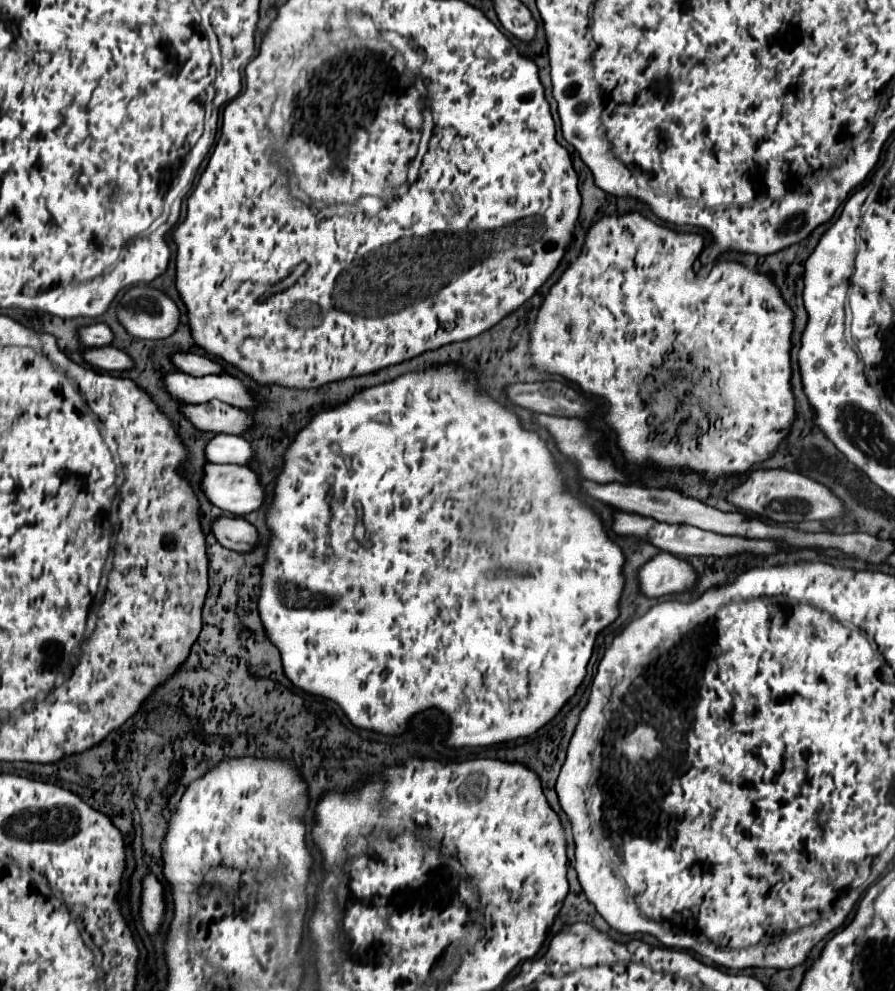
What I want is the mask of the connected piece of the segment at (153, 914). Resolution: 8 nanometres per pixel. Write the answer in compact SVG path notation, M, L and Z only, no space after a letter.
M147 873L143 877L143 891L141 891L141 925L147 933L155 933L161 925L165 903L163 903L163 885L157 881L153 873Z

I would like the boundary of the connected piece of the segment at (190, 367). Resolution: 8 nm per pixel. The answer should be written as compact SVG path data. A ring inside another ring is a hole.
M173 353L171 355L171 363L183 371L183 373L189 373L193 377L203 377L203 375L219 375L223 369L207 359L207 357L201 357L201 355L193 355L193 353Z

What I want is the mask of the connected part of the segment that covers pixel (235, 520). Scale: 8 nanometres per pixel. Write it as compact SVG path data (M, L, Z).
M215 517L211 521L211 533L215 539L233 551L251 551L257 541L257 531L241 517Z

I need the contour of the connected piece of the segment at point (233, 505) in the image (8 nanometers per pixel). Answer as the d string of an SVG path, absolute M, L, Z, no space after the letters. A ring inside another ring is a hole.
M215 465L203 467L201 491L215 507L231 513L245 515L263 505L265 491L259 479L245 465Z

